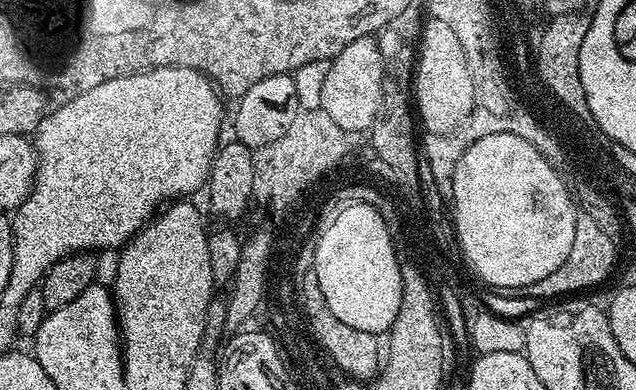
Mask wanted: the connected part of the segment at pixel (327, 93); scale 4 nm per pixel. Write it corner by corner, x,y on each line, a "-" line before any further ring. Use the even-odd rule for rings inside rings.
374,36
353,39
349,47
345,47
333,58
327,66
325,87
321,87
321,99
324,110
333,113
341,123
347,124
350,129
359,129
359,125
367,125
377,117
379,99
379,57
384,54
381,45
375,42

